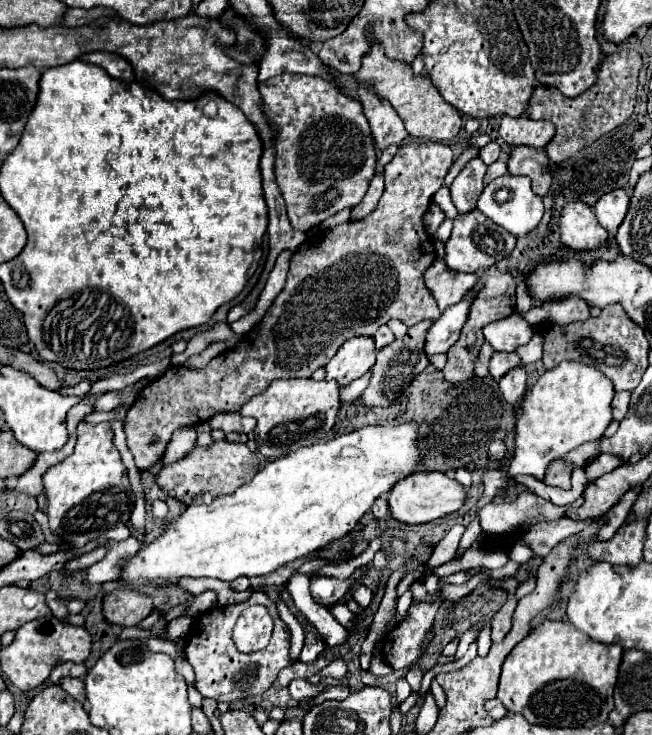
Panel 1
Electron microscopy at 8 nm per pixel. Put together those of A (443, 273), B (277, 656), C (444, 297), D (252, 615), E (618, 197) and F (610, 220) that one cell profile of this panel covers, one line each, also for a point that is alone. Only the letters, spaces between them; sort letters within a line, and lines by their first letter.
A C
B
D
E F

